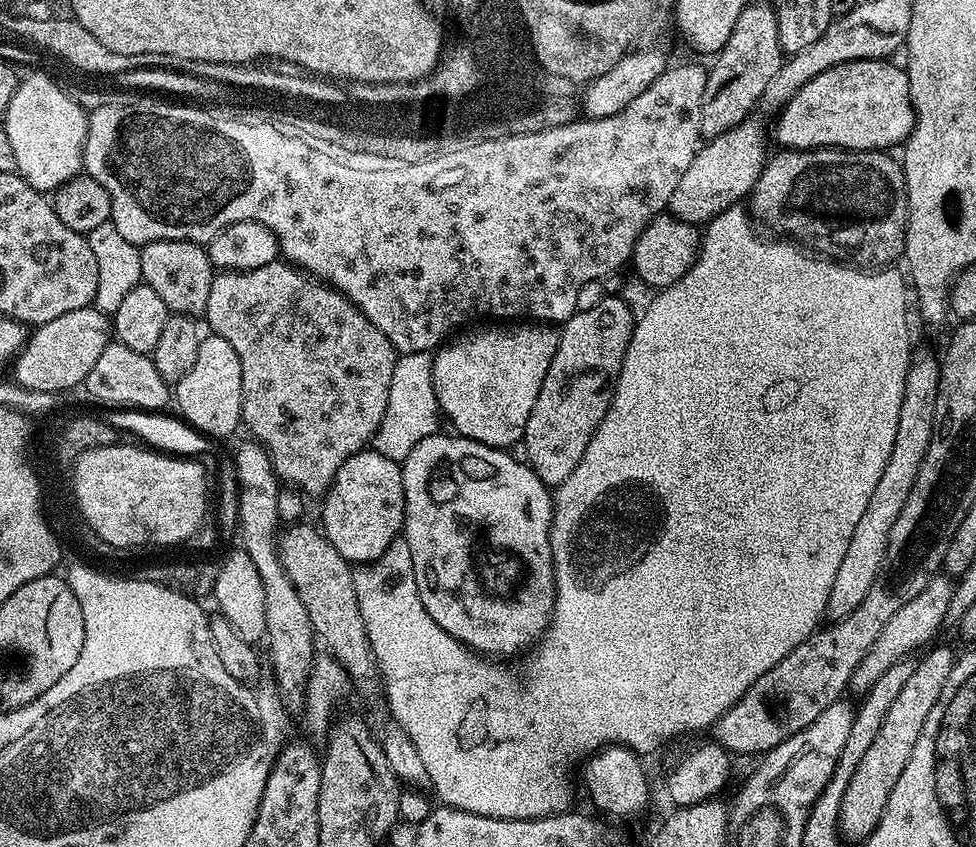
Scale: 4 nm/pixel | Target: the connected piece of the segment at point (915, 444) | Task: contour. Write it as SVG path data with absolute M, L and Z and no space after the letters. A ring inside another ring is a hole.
M917 351L906 374L906 390L902 398L902 410L898 414L898 434L894 434L894 450L890 450L890 462L886 462L886 470L882 470L878 487L874 489L874 494L870 494L870 503L867 504L854 535L850 537L846 558L842 558L842 563L838 566L838 578L834 578L834 586L828 599L826 616L829 621L835 622L854 614L854 610L862 606L862 598L866 598L870 586L874 586L874 578L880 572L880 563L884 561L886 546L890 542L890 530L894 522L898 522L898 514L902 514L902 506L906 506L906 498L910 498L910 490L914 490L918 470L922 470L926 450L930 450L939 389L940 360L937 353L935 356L932 352Z

